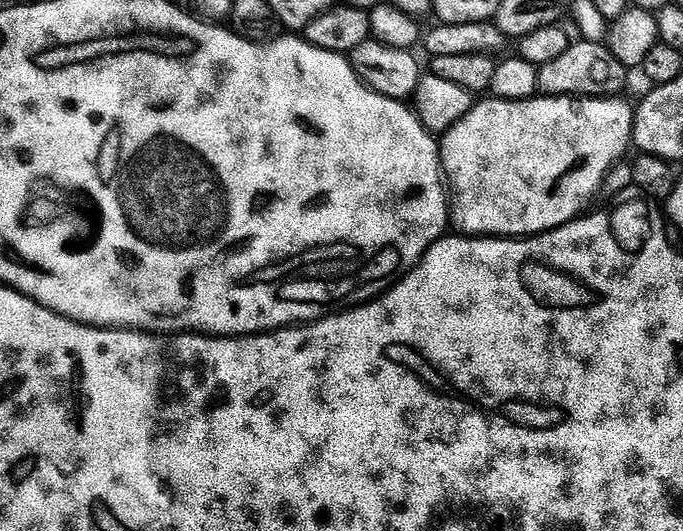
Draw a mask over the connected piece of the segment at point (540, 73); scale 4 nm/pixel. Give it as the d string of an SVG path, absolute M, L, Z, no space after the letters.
M581 39L580 44L569 43L566 54L552 62L546 62L537 71L536 87L545 96L570 96L573 98L616 98L624 88L624 79L630 76L629 69L614 58L607 43Z

